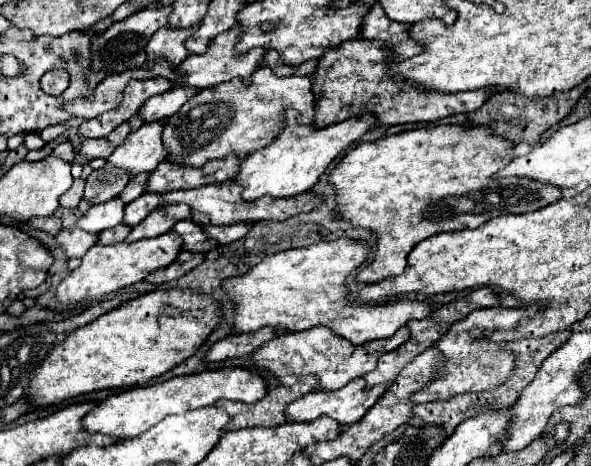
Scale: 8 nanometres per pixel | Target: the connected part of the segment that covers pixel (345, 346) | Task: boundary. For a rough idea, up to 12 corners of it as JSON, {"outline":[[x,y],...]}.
{"outline":[[328,326],[266,342],[252,362],[282,386],[302,376],[338,390],[408,338],[352,346]]}

